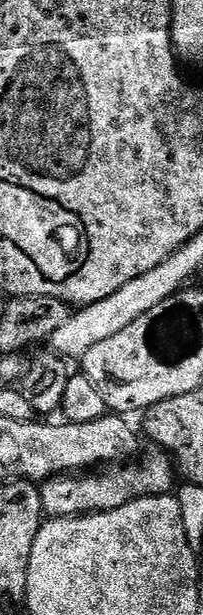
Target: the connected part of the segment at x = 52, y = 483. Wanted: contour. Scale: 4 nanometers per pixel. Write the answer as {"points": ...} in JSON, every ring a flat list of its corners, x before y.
{"points":[[151,450,148,456,142,456,134,462,111,466,94,474,60,474,42,481,39,493,44,513,51,518,88,516,91,512,117,510,142,496,168,495,177,481,177,469,171,457,162,450]]}

